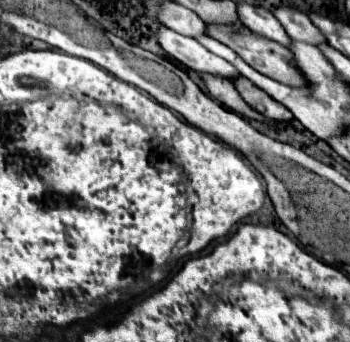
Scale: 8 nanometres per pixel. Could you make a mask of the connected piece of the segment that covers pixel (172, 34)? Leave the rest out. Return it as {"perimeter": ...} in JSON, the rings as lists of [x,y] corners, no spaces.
{"perimeter":[[[158,27],[156,31],[156,39],[160,43],[160,47],[176,61],[180,61],[182,65],[186,65],[192,71],[204,71],[204,73],[214,73],[214,75],[224,75],[224,77],[238,77],[236,69],[232,65],[228,65],[224,59],[212,55],[210,51],[206,51],[204,47],[200,47],[200,43],[196,43],[196,39],[192,37],[184,37],[168,27]]]}

